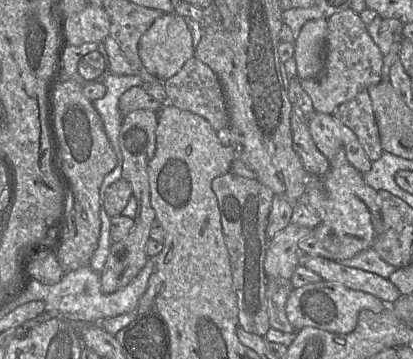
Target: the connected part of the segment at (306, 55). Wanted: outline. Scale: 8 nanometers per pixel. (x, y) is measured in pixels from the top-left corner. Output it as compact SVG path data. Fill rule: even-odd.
M327 19L307 21L294 41L294 55L299 79L318 79L324 72L324 46Z

